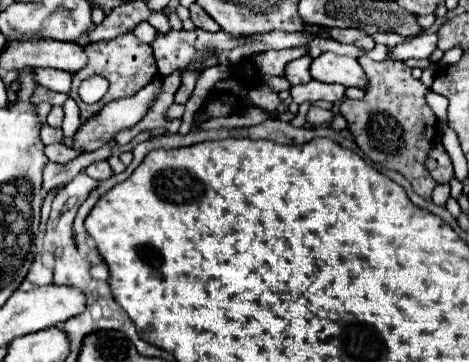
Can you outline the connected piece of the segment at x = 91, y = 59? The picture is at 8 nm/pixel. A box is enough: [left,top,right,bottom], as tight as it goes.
[70,32,154,120]

